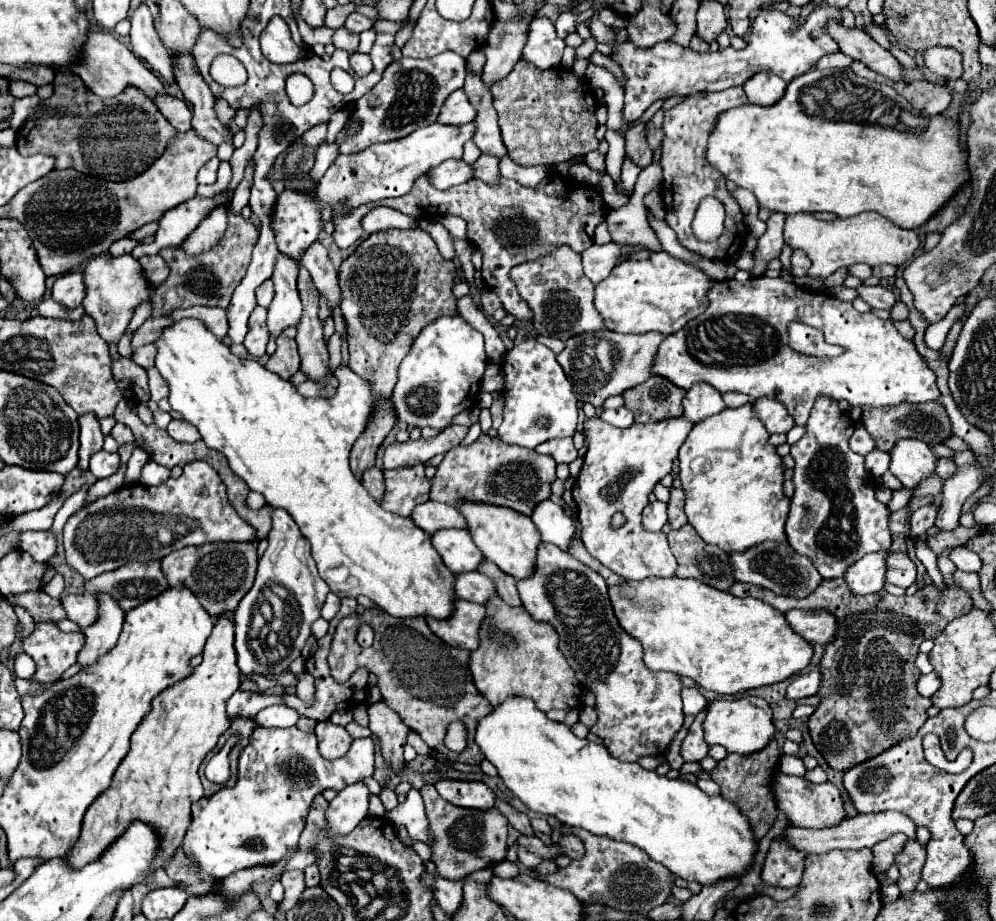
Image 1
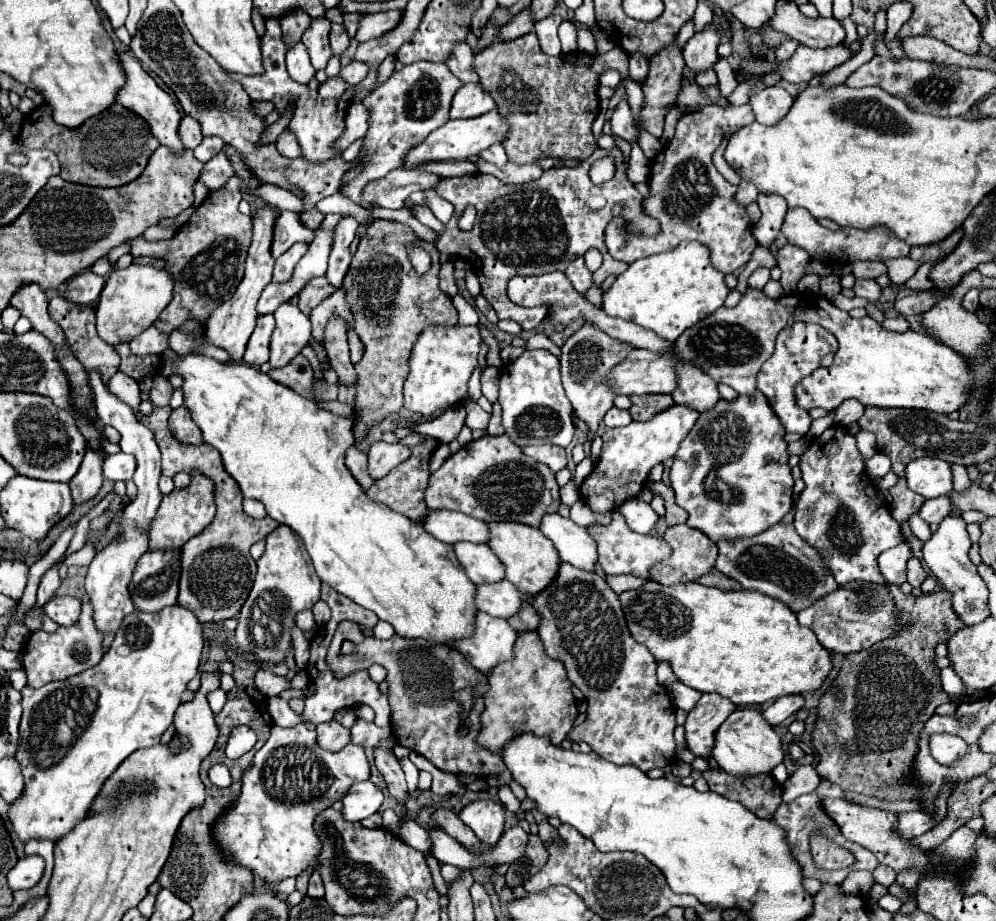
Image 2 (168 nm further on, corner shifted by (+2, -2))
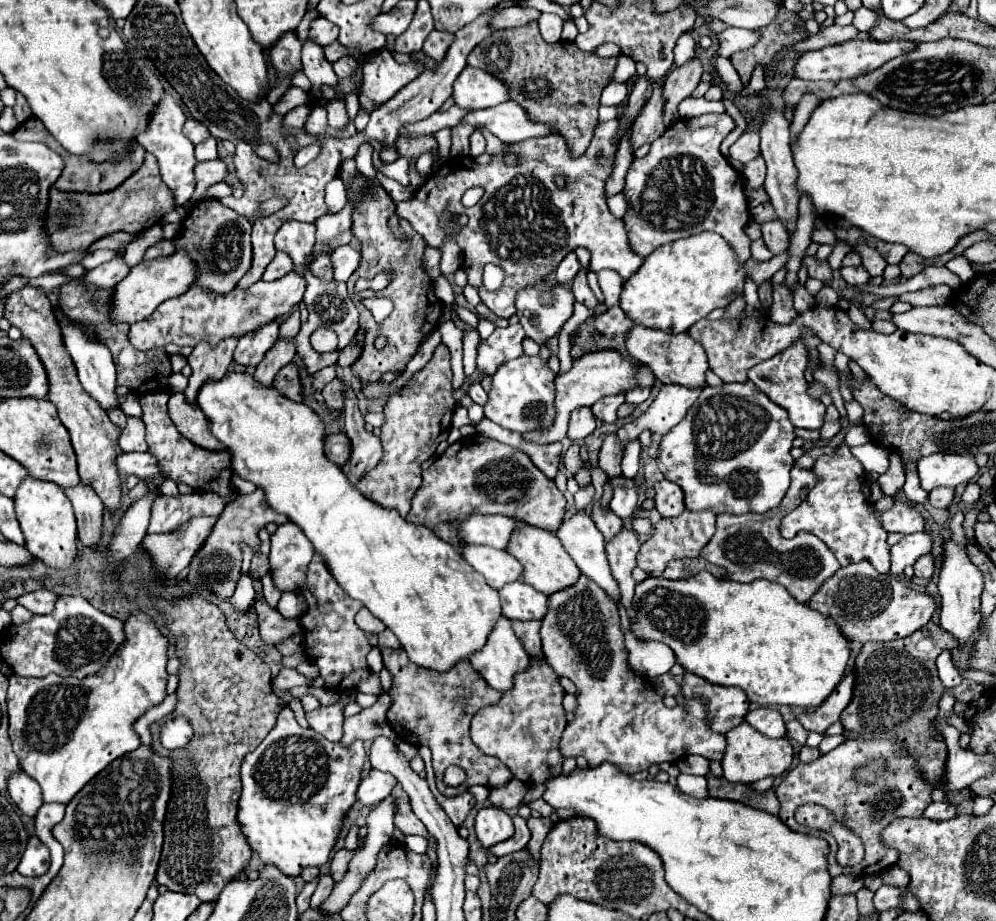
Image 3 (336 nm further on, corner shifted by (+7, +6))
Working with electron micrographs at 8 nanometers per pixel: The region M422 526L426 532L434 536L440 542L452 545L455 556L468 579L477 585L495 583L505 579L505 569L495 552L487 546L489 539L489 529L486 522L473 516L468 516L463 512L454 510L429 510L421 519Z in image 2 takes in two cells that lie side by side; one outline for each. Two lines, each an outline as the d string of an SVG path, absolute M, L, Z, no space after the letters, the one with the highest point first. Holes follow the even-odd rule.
M429 510L421 519L426 532L440 542L451 545L460 541L488 543L489 529L486 522L454 510Z
M460 541L452 548L468 579L474 584L483 585L505 579L504 565L487 543Z

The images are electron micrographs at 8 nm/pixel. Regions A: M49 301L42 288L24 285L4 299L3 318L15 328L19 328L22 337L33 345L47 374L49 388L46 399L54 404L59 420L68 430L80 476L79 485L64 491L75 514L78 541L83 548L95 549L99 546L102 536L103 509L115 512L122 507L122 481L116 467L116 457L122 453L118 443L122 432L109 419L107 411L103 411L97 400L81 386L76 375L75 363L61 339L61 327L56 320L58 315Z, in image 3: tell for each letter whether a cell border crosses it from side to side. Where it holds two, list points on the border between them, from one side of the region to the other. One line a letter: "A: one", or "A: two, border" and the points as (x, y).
A: two, border (80, 483), (88, 485), (101, 500), (104, 507)

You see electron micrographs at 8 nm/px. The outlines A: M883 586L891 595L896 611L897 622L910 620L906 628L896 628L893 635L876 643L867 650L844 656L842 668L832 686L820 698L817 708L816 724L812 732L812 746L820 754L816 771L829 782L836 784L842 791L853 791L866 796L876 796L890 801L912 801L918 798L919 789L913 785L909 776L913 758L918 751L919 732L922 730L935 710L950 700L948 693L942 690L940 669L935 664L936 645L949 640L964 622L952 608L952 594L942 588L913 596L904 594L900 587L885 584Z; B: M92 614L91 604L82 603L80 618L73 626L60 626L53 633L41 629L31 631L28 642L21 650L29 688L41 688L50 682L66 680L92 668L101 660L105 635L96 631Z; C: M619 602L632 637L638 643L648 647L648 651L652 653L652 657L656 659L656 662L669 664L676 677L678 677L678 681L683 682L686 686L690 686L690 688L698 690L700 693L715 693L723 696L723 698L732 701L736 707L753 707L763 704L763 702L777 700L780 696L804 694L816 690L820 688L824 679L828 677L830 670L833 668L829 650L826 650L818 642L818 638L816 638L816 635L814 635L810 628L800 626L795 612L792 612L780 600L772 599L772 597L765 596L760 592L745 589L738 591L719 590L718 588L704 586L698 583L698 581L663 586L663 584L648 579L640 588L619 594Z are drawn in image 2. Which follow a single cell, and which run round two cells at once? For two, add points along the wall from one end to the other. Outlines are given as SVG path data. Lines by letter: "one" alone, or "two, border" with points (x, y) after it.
A: one
B: one
C: one

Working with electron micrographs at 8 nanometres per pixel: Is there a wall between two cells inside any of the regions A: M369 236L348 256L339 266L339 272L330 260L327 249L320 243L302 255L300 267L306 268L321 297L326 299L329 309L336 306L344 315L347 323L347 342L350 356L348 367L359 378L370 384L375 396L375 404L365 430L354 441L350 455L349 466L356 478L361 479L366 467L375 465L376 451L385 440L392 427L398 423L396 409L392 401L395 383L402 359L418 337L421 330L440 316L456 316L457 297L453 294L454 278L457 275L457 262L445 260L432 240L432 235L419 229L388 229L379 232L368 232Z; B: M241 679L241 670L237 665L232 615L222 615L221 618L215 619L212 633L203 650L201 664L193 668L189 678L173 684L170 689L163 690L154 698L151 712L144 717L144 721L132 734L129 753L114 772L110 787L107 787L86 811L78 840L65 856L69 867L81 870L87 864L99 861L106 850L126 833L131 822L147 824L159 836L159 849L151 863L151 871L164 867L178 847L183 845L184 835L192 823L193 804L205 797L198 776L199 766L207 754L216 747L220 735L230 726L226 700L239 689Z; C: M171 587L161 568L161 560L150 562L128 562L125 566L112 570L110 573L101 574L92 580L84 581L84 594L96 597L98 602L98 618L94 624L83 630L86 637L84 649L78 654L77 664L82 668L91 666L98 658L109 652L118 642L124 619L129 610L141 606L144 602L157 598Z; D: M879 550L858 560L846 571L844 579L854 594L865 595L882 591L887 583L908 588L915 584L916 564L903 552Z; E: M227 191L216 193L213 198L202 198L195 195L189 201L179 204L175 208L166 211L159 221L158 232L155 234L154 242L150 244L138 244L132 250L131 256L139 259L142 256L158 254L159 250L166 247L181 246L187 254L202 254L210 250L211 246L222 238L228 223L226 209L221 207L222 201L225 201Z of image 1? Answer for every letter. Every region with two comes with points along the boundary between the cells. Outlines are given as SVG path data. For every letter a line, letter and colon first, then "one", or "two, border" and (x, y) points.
A: two, border (338, 272), (337, 280), (341, 292), (339, 305)
B: one
C: two, border (95, 596), (100, 591), (106, 592), (127, 612)
D: two, border (890, 552), (886, 559), (885, 578), (887, 582)
E: two, border (220, 205), (218, 204), (180, 245)

